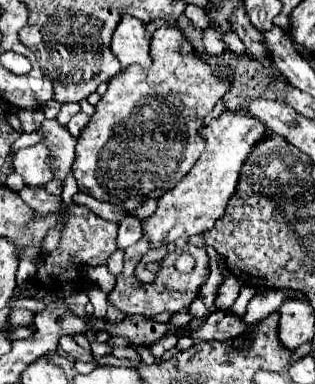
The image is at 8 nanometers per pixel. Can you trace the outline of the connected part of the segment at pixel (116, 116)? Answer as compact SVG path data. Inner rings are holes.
M159 26L153 38L167 40L151 40L151 68L143 70L131 66L109 80L109 88L95 106L95 114L79 134L77 158L73 162L73 176L81 192L91 194L101 202L123 206L125 210L137 208L149 198L161 198L161 194L171 190L191 170L203 152L203 140L199 138L203 118L211 114L213 106L227 92L225 76L229 70L223 68L221 78L213 74L209 64L195 58L193 46L177 28Z

